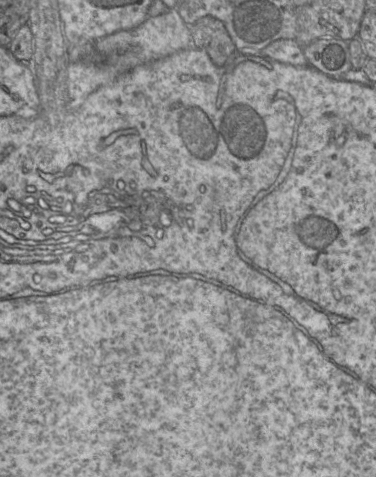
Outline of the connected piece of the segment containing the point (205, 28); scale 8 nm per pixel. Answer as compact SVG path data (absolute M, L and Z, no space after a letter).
M205 16L190 25L192 47L205 51L217 66L225 65L236 53L224 24L212 16Z

